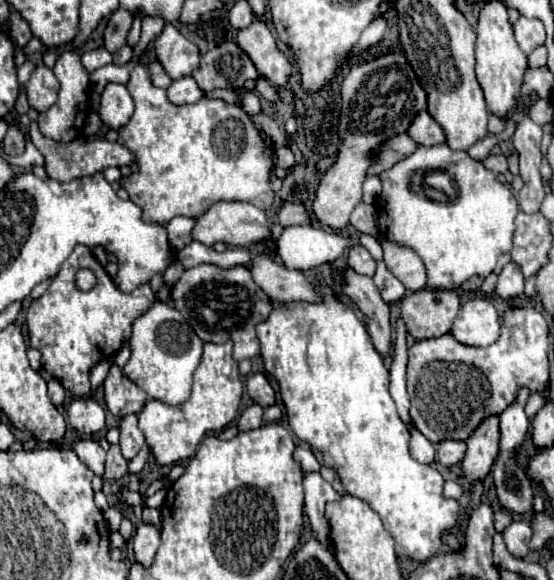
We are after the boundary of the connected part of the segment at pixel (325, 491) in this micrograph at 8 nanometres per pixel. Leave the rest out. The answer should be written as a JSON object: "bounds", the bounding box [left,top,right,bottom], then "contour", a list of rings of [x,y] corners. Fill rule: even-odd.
{"bounds":[304,473,342,555],"contour":[[[306,473],[306,475],[304,475],[304,481],[306,481],[306,487],[304,487],[304,493],[306,493],[304,513],[308,515],[310,527],[312,527],[312,531],[316,533],[316,539],[318,539],[332,555],[336,555],[334,543],[332,543],[332,539],[330,539],[330,533],[332,533],[330,521],[326,519],[326,503],[338,501],[342,495],[336,493],[336,491],[332,489],[332,485],[320,477],[320,473]]]}

